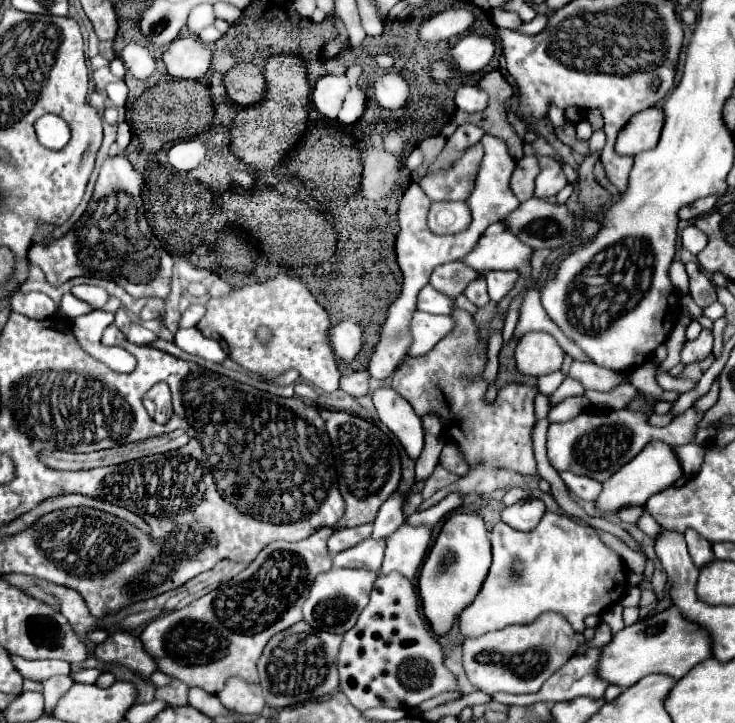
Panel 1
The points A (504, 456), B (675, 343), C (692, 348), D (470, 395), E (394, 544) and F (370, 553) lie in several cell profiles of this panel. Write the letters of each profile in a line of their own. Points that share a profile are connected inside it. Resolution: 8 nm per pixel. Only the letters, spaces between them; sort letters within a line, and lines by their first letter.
A D
B
C
E
F

